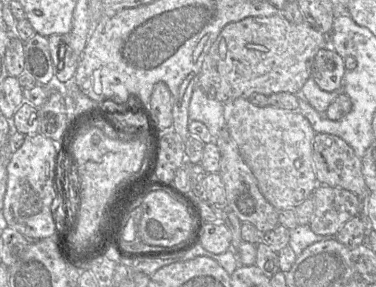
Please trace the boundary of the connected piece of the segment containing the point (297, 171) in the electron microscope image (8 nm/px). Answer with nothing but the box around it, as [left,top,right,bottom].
[224,98,319,210]

